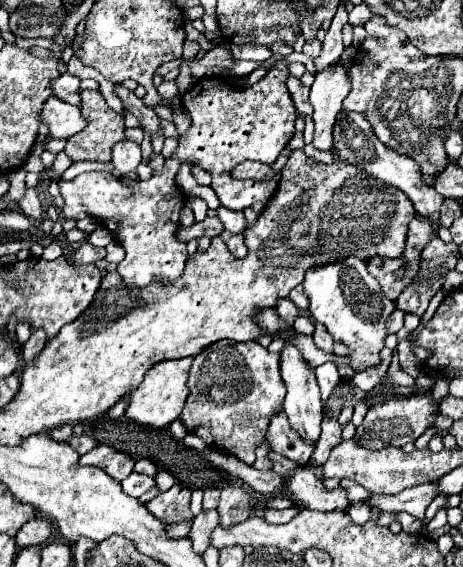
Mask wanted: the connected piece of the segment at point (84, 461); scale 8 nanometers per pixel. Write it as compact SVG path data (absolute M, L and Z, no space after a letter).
M97 445L87 455L79 457L79 465L99 467L107 471L115 481L123 481L133 471L133 463L135 461L129 455L123 455L121 451L107 445Z

